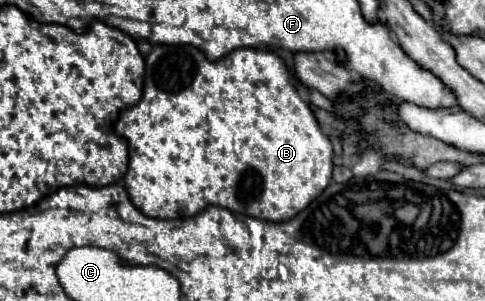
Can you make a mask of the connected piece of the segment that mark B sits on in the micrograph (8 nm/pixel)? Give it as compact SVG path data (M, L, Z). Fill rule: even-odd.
M154 46L154 50L146 56L146 82L144 82L146 98L142 94L140 102L128 110L120 112L120 118L114 126L114 132L120 134L128 142L130 164L124 174L124 184L128 196L134 206L152 218L188 218L202 212L206 206L222 206L232 212L240 212L254 218L264 218L268 222L286 222L294 218L300 210L304 210L314 198L318 198L332 178L332 144L322 134L312 110L298 96L296 88L290 82L290 72L280 56L266 50L240 48L232 50L224 58L210 62L198 48L194 46Z

